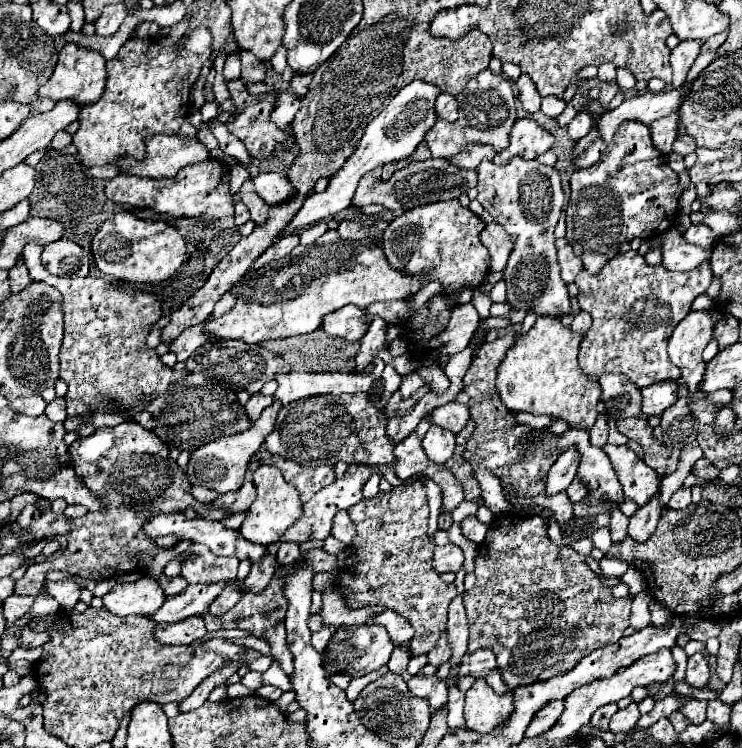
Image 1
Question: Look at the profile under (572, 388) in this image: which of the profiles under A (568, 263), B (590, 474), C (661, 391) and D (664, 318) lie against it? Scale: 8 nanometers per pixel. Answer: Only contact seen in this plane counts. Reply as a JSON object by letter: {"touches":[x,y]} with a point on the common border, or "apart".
{"A":"apart","B":{"touches":[580,428]},"C":"apart","D":{"touches":[578,362]}}

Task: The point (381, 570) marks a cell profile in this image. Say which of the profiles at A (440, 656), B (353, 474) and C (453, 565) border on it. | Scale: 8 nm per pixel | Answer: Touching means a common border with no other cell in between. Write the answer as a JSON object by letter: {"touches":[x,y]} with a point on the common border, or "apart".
{"A":{"touches":[436,642]},"B":{"touches":[354,504]},"C":{"touches":[431,561]}}

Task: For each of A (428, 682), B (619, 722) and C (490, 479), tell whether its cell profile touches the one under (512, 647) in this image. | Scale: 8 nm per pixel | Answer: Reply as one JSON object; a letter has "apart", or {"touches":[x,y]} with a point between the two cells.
{"A":"apart","B":"apart","C":{"touches":[502,513]}}

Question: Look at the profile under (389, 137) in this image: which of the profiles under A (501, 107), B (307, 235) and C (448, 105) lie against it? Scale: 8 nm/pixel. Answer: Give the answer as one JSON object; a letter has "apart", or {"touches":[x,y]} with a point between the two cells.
{"A":{"touches":[430,129]},"B":{"touches":[312,224]},"C":{"touches":[434,106]}}

